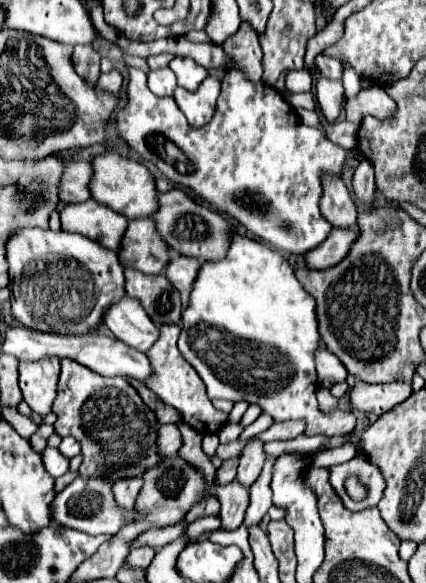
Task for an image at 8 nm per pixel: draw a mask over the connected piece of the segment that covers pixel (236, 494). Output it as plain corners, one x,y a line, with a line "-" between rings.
231,482
229,486
213,484
213,494
221,502
221,528
237,530
243,524
245,510
249,506
247,488
243,488
239,482

